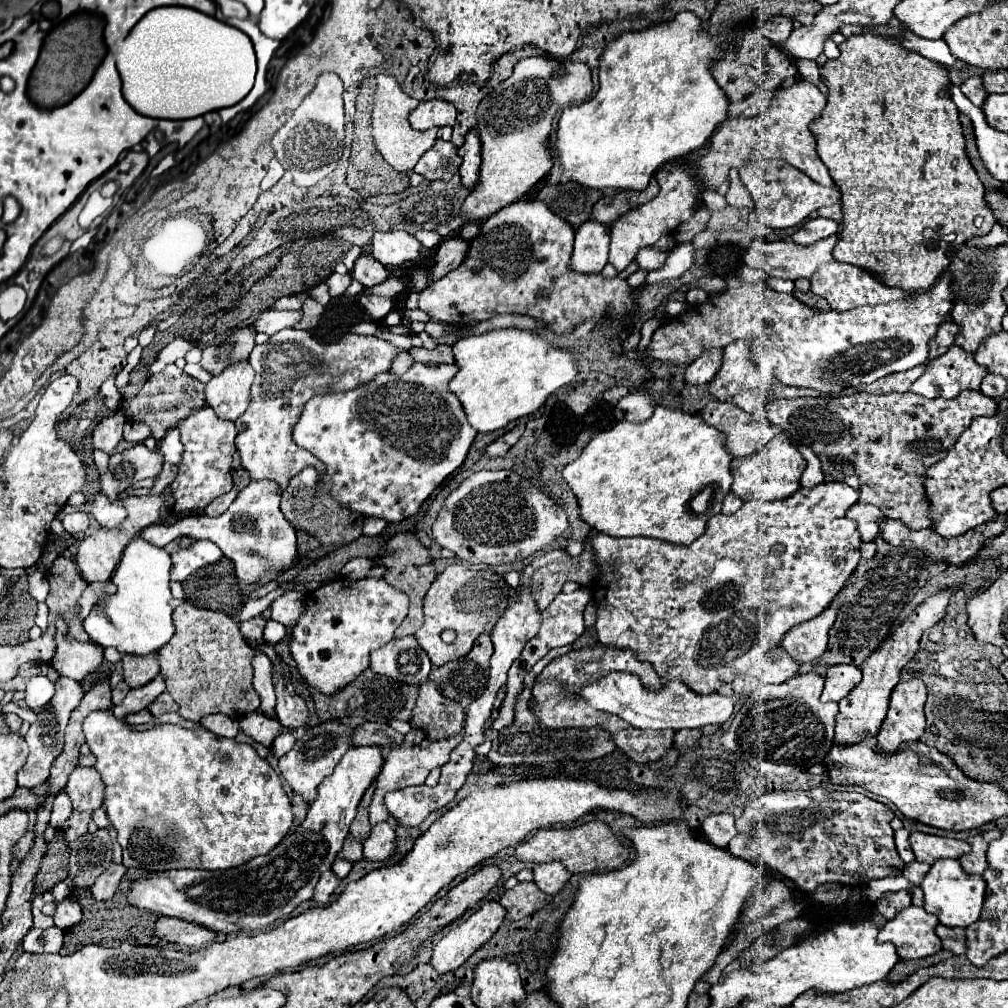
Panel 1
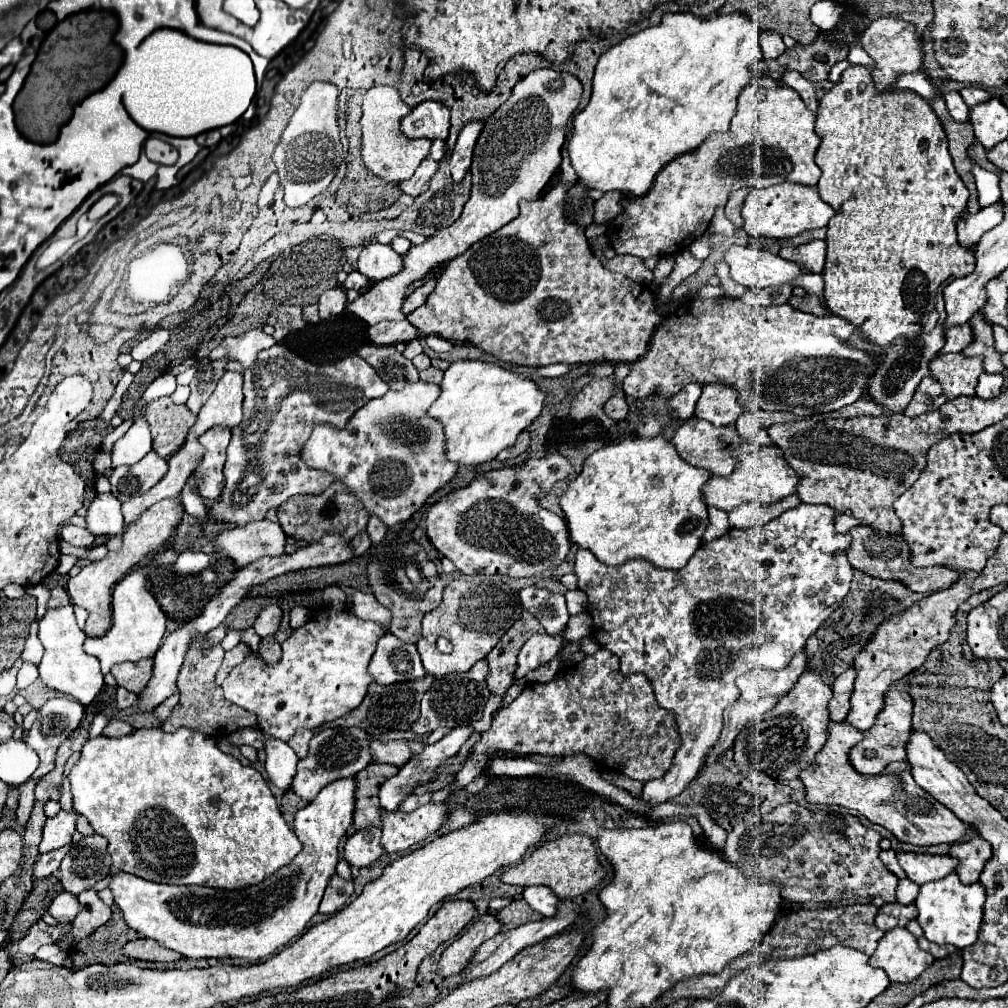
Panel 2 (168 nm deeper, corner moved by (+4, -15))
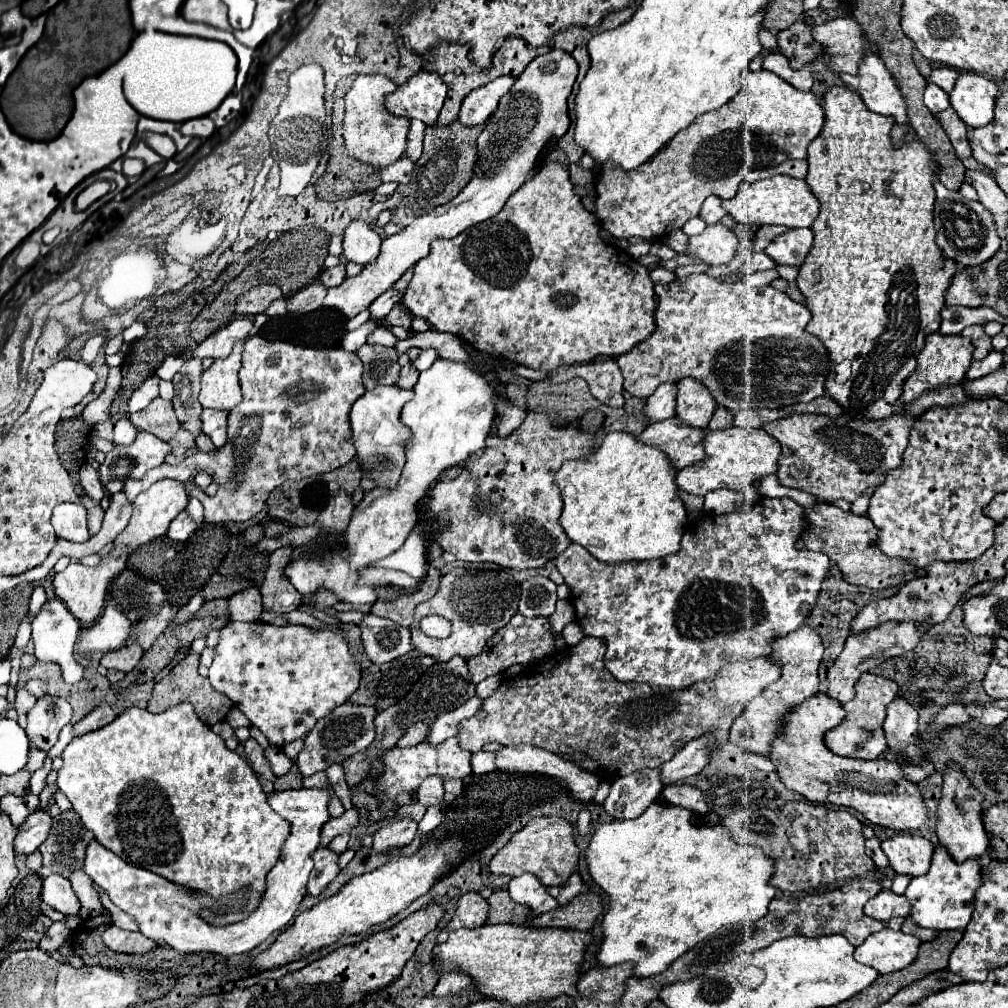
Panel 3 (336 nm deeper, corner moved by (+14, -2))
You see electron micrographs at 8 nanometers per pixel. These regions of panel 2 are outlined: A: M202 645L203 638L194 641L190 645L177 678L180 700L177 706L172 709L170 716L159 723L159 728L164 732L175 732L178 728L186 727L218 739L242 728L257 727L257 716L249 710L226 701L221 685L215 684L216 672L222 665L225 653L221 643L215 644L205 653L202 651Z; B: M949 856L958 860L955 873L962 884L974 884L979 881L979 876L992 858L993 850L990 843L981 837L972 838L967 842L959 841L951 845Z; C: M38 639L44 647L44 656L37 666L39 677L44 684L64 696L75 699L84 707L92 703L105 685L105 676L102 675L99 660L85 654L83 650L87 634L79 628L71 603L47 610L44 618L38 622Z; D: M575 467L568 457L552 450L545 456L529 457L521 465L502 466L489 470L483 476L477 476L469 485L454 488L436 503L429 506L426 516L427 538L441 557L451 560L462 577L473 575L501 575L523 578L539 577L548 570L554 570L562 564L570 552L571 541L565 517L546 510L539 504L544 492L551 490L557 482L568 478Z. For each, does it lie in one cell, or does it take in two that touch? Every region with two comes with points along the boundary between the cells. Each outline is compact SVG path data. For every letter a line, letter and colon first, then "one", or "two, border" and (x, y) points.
A: one
B: one
C: one
D: one

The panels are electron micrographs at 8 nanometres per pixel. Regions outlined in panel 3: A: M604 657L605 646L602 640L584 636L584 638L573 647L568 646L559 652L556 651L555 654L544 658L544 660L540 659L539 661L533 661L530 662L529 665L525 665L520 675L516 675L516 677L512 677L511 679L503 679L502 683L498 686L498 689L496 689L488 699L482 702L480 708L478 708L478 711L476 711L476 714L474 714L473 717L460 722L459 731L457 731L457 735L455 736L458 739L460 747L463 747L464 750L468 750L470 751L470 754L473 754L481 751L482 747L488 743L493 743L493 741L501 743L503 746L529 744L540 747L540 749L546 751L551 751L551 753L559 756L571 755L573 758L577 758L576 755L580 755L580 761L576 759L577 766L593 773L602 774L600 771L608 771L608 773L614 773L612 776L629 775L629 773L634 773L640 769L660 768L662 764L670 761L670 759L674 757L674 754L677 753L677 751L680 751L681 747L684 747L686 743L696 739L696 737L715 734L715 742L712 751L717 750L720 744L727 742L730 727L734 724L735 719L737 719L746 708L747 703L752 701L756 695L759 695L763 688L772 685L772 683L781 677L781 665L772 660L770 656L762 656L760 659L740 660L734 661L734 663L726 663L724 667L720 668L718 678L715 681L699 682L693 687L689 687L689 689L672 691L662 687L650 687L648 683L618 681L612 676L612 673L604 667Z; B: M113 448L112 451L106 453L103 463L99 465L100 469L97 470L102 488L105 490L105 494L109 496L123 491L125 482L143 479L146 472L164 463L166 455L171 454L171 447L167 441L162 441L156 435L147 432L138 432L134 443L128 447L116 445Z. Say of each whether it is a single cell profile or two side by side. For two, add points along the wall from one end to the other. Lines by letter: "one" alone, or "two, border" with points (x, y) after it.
A: one
B: one

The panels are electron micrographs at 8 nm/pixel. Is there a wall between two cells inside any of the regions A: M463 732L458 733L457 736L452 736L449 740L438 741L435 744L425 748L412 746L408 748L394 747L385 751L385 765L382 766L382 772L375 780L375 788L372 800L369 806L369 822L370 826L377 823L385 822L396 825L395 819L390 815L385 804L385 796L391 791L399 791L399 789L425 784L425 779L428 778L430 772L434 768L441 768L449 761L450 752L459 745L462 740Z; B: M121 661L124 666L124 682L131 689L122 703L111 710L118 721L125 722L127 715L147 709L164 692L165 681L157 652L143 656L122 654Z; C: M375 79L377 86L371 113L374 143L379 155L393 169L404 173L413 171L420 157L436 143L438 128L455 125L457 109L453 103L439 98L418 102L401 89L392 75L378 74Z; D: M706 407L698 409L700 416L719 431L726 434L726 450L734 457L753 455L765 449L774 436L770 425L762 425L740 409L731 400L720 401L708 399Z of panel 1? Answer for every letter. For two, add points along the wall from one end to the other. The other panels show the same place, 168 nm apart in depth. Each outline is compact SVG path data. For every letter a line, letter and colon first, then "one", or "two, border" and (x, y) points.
A: one
B: two, border (160, 675), (142, 686), (131, 689)
C: two, border (419, 102), (408, 117), (409, 123), (417, 130), (437, 128)
D: one

